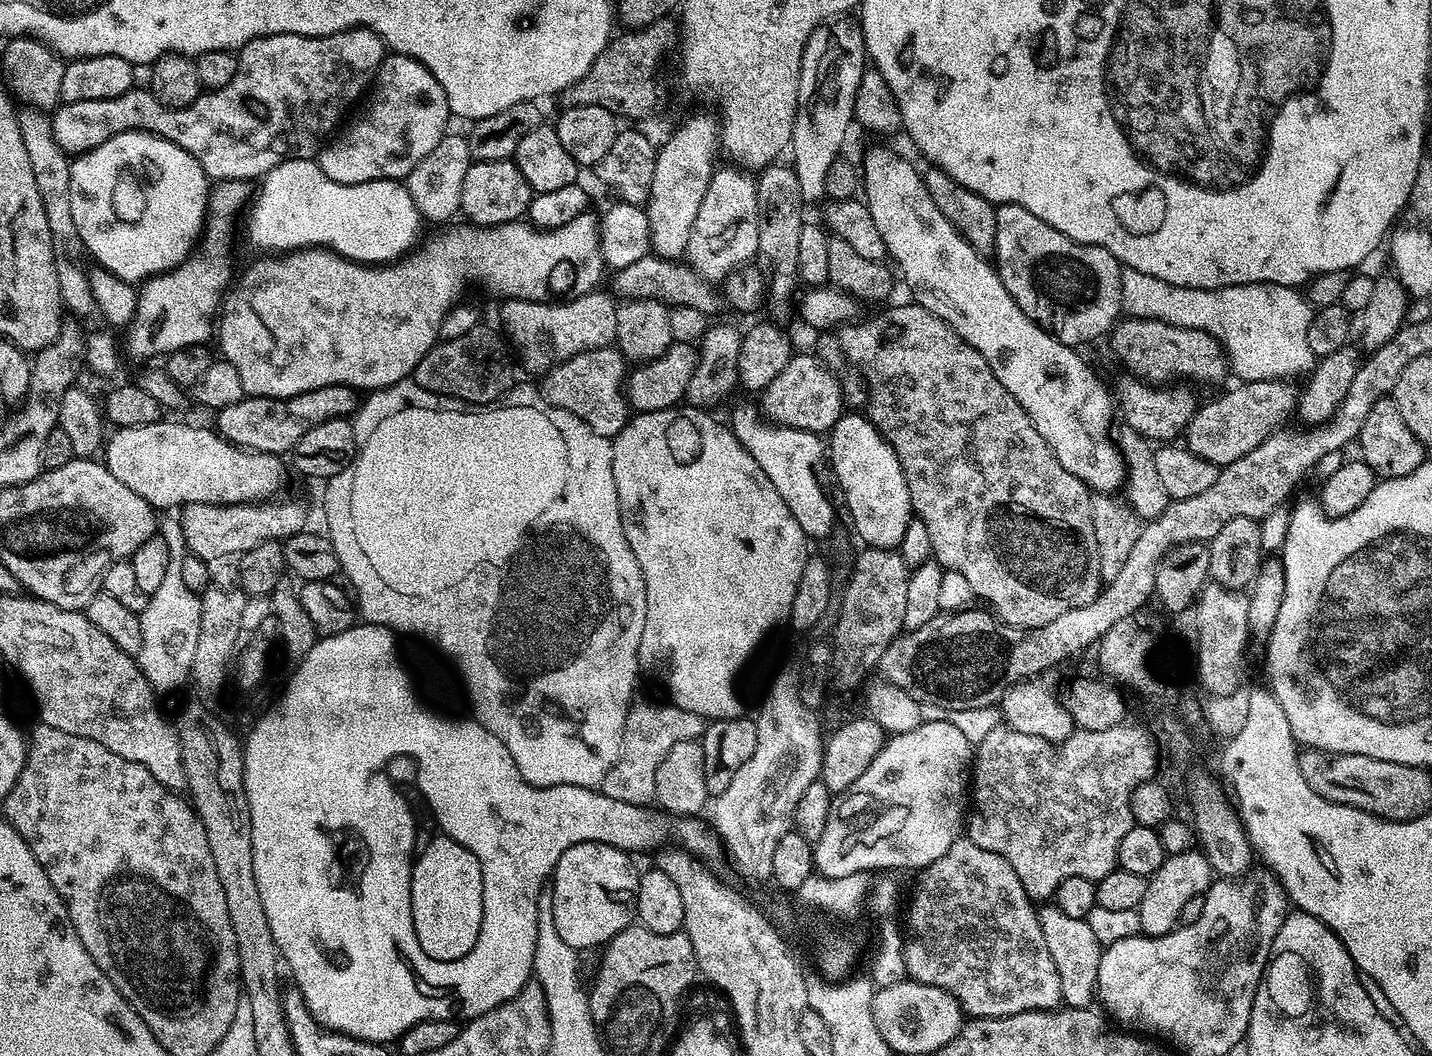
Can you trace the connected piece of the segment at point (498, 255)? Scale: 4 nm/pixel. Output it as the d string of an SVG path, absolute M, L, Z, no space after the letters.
M584 211L581 216L579 216L578 218L574 218L572 221L569 222L569 224L563 224L561 228L553 228L551 230L541 230L528 222L517 222L515 224L499 224L498 226L494 226L493 228L481 228L471 222L460 222L460 225L458 225L457 228L452 228L449 230L449 232L440 232L444 230L436 230L436 233L434 233L428 241L426 241L427 239L425 239L423 243L419 245L419 247L409 252L408 255L400 257L399 260L391 264L382 264L379 266L358 264L355 260L347 260L345 256L340 256L337 252L322 247L297 248L294 252L265 255L263 257L265 260L254 261L253 264L245 270L244 277L242 277L241 280L237 282L236 289L234 289L234 284L234 287L231 289L231 291L229 291L227 295L223 297L222 311L219 313L218 316L218 340L220 336L219 355L223 357L223 359L228 360L230 362L230 366L234 366L234 370L238 370L238 378L242 378L242 386L244 387L244 391L245 393L247 393L247 395L250 396L261 396L262 398L278 398L279 400L285 400L286 398L290 398L291 396L306 394L310 390L322 390L322 386L346 386L347 388L357 389L364 394L375 392L377 388L389 388L390 386L394 386L400 380L409 379L409 377L411 377L413 373L415 373L418 362L422 362L422 358L441 339L446 314L449 312L449 310L452 309L457 301L459 301L456 299L458 299L459 296L463 294L464 287L466 287L467 284L481 284L481 286L484 287L486 291L493 292L494 295L500 296L499 298L543 301L546 296L546 294L544 294L544 283L546 283L547 280L551 278L552 271L554 271L555 268L559 266L559 264L569 264L569 266L572 267L572 288L574 290L573 293L579 294L589 293L593 291L593 289L595 289L597 285L599 285L596 283L598 283L599 280L603 278L604 272L606 273L606 265L604 259L602 258L602 250L600 249L600 225L598 223L597 217L595 215L592 217L591 214L591 211Z

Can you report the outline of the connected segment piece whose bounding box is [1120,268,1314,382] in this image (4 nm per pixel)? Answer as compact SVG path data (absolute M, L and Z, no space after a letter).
M1124 268L1120 273L1120 281L1122 282L1122 308L1129 317L1137 316L1138 318L1150 318L1151 320L1161 320L1170 326L1182 326L1183 328L1193 328L1194 330L1202 330L1206 334L1210 334L1217 340L1219 344L1224 345L1224 351L1230 361L1230 368L1233 373L1240 375L1241 381L1250 380L1274 380L1283 382L1287 376L1300 376L1311 373L1314 367L1314 357L1310 346L1306 342L1306 330L1310 330L1310 322L1312 321L1312 313L1314 308L1309 303L1307 295L1303 291L1297 290L1295 287L1286 284L1239 284L1238 286L1230 286L1229 288L1187 288L1186 286L1174 286L1170 282L1162 282L1158 278L1154 278L1150 274L1142 274L1133 268Z

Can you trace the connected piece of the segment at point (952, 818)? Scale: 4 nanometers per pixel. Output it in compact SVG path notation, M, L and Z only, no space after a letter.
M923 721L917 728L906 734L898 734L885 739L884 747L876 755L874 762L870 762L870 766L866 766L866 770L862 770L862 778L858 778L858 782L854 782L854 786L850 786L847 792L837 795L833 799L830 806L830 818L826 818L826 830L822 830L822 838L818 838L814 842L812 862L815 871L821 877L832 880L858 872L876 874L879 868L913 868L913 870L919 870L930 866L930 862L938 862L938 858L942 858L942 854L946 854L946 850L950 850L950 846L954 846L954 842L961 839L962 825L966 820L966 789L970 784L970 765L973 760L973 745L968 743L965 735L962 734L961 730L958 730L957 726L946 721Z

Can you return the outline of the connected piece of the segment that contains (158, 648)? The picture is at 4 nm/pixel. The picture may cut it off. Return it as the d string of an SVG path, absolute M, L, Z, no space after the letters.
M166 512L157 519L157 531L170 551L169 569L158 590L150 593L143 612L139 613L142 622L142 650L138 663L142 674L150 682L152 691L157 694L170 692L188 682L194 660L194 648L201 630L200 596L185 584L182 565L188 555L185 535L177 515Z

